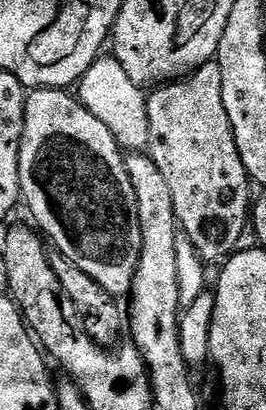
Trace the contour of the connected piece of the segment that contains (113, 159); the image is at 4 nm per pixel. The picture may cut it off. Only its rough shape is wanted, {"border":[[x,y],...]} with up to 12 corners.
{"border":[[27,93],[20,194],[110,295],[140,257],[125,153],[75,95]]}

